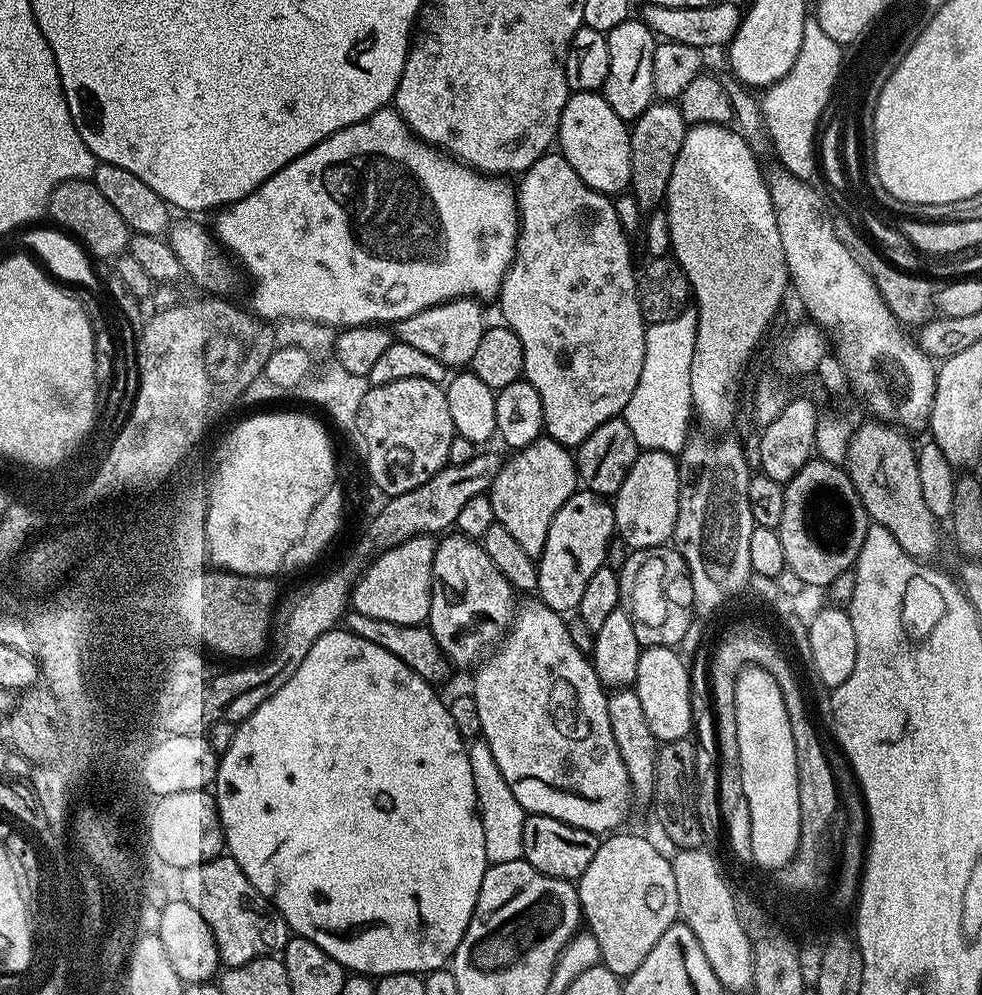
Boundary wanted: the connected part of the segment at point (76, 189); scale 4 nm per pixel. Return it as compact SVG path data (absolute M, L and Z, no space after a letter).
M87 179L63 180L49 193L46 212L49 217L52 215L57 220L55 223L61 229L67 230L77 241L83 242L93 257L114 258L129 247L129 224L118 210L102 196L96 185Z

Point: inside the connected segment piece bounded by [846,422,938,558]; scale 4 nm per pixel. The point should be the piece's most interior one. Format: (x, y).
(882, 466)

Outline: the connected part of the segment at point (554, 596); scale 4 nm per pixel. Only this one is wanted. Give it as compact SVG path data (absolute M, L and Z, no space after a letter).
M577 490L562 510L554 514L554 522L550 522L550 534L546 534L546 546L538 558L536 592L539 603L561 614L575 613L582 602L586 582L590 582L609 559L615 532L615 507L603 495Z

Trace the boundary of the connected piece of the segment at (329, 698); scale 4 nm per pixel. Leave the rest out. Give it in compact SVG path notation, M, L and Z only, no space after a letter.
M333 630L318 637L302 659L302 664L294 670L293 676L273 696L262 702L247 719L239 722L230 750L226 750L219 757L214 781L214 795L216 797L216 809L220 815L220 825L224 828L224 847L227 855L231 856L234 862L238 862L242 874L246 874L246 878L254 886L254 890L258 890L267 900L272 901L273 908L288 923L289 929L295 935L306 938L322 950L326 950L326 954L330 954L330 958L337 960L349 973L363 974L368 978L393 976L395 972L427 974L443 969L451 961L452 955L456 953L458 942L462 942L462 938L466 934L466 926L470 926L470 918L474 914L474 906L478 902L478 890L482 890L482 878L489 866L486 858L486 837L482 834L480 809L476 806L474 774L470 774L468 744L454 722L451 707L440 701L440 696L436 693L439 691L435 687L428 685L418 674L414 674L414 670L403 667L400 660L394 658L394 654L390 654L390 650L382 650L382 646L374 646L374 642L370 642L361 636L355 636L351 630L340 631Z

